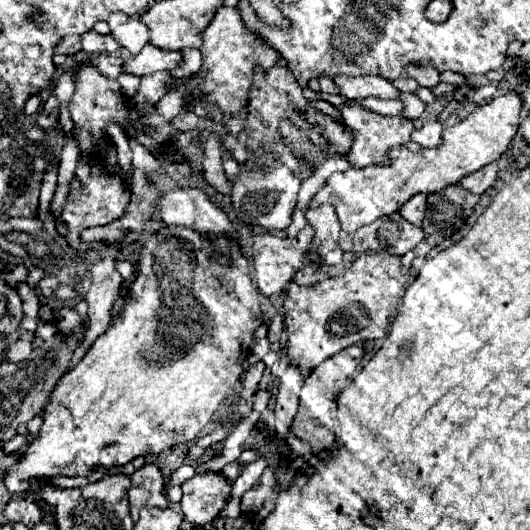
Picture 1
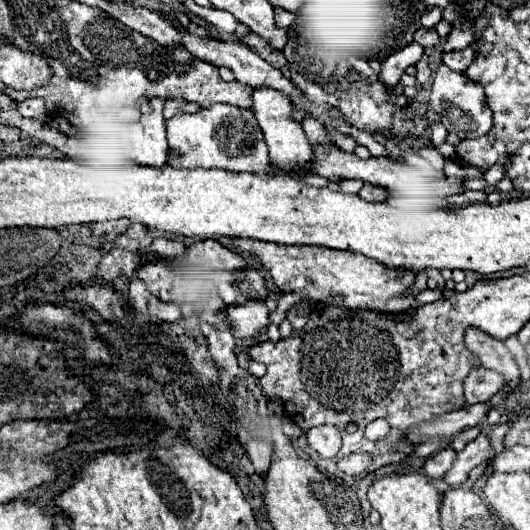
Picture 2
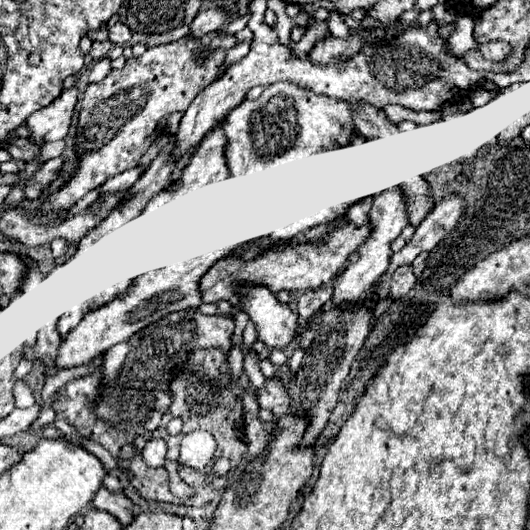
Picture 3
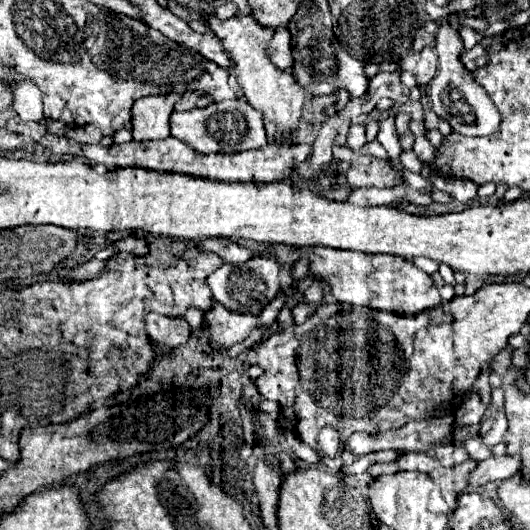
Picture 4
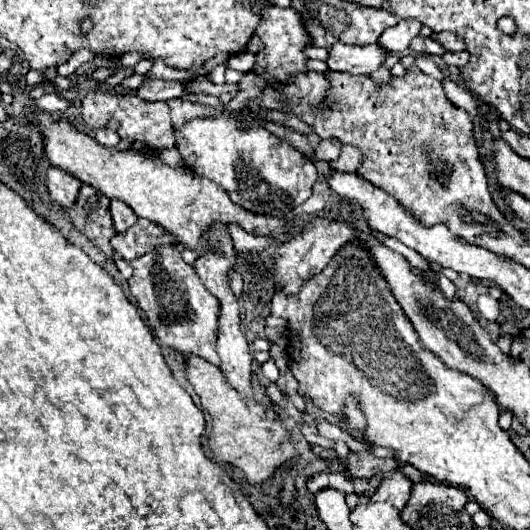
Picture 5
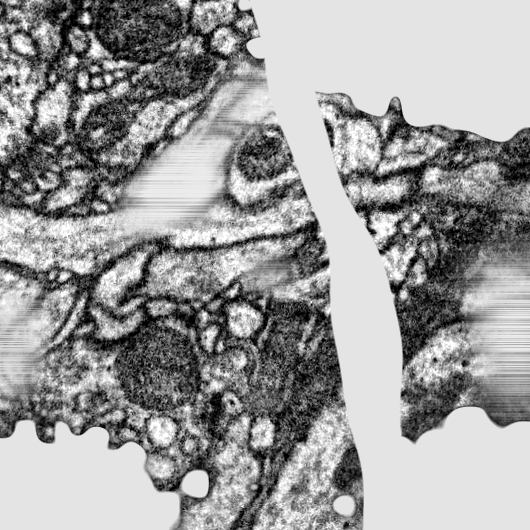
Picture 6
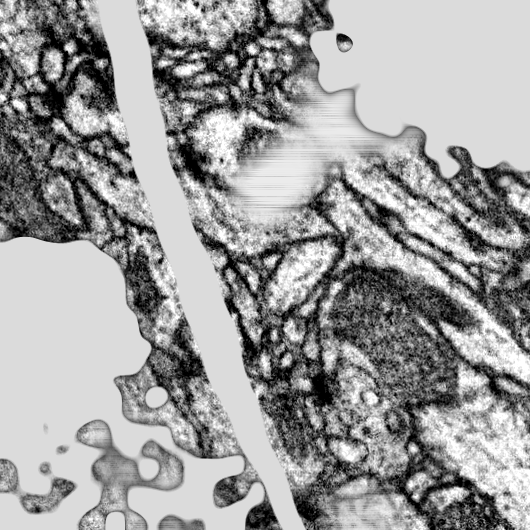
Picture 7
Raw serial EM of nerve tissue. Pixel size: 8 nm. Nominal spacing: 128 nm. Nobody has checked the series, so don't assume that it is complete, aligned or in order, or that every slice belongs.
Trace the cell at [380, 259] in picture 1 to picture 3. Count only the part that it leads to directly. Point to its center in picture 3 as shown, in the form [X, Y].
[388, 217]

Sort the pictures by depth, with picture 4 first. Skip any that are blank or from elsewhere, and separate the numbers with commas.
4, 2, 6, 3, 7, 5, 1

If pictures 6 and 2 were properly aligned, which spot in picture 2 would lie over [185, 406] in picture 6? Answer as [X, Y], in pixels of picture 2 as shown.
[320, 402]

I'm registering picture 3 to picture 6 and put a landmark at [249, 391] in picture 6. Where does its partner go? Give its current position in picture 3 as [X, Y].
[286, 410]

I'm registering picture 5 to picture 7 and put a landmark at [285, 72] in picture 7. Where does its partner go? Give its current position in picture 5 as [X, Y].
[265, 78]

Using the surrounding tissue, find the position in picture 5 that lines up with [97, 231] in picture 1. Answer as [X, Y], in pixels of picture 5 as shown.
[432, 231]

